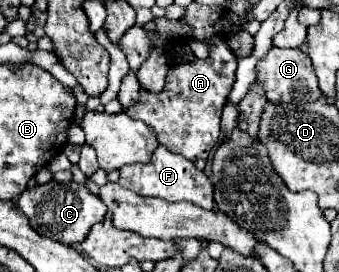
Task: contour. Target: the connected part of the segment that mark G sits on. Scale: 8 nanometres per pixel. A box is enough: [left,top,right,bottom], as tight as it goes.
[257,47,321,103]

